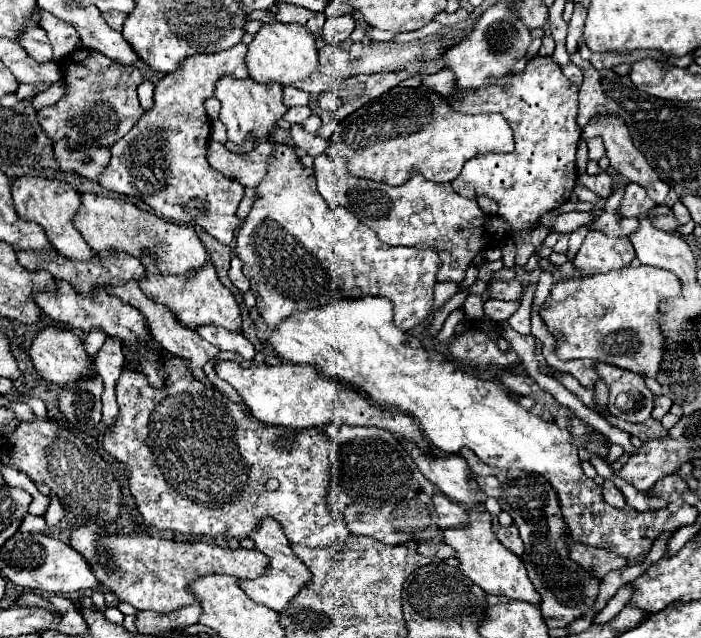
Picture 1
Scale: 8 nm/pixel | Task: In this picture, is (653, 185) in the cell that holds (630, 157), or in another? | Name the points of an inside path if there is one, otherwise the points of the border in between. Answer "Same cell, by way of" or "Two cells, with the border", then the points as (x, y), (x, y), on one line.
Same cell, by way of (639, 157), (645, 173)

